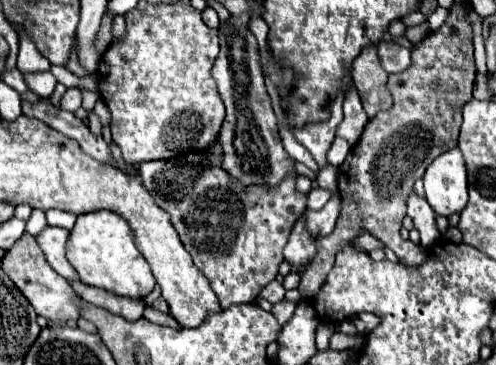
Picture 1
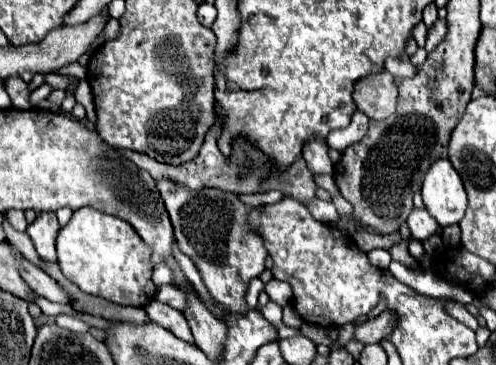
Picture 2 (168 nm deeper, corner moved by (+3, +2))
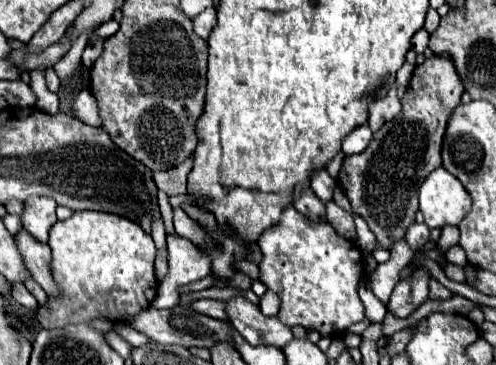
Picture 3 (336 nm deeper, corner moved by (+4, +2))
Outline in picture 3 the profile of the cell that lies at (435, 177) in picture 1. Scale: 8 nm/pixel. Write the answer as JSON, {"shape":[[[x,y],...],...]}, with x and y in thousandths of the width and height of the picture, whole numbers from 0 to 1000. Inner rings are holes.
{"shape":[[[895,460],[875,466],[847,510],[847,581],[863,625],[927,614],[948,564],[952,542],[931,499]]]}

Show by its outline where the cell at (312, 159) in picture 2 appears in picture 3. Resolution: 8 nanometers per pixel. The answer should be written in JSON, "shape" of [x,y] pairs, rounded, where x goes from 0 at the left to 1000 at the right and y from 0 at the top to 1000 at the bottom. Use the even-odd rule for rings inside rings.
{"shape":[[[649,460],[649,466],[633,466],[633,477],[629,477],[629,488],[625,488],[625,515],[633,521],[633,532],[637,532],[649,553],[657,553],[657,548],[669,542],[673,504],[677,504],[677,493],[673,493],[653,460]]]}

